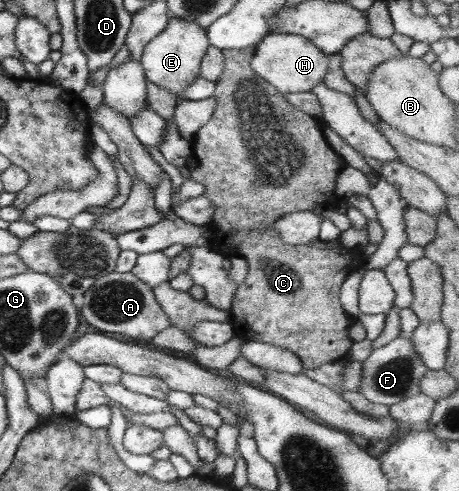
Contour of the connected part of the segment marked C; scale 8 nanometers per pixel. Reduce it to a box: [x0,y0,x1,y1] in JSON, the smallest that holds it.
[190,47,365,369]

